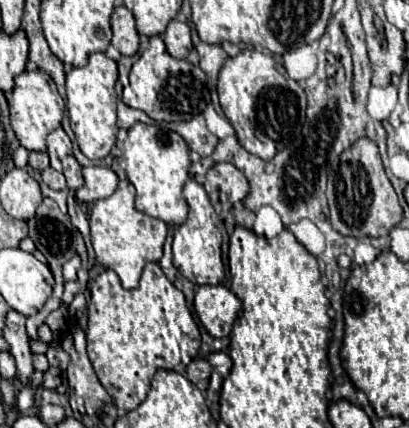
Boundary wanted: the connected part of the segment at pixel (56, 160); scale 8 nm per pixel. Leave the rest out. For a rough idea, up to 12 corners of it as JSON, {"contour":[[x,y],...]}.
{"contour":[[63,128],[48,136],[50,166],[63,170],[62,158],[72,154],[72,142]]}

